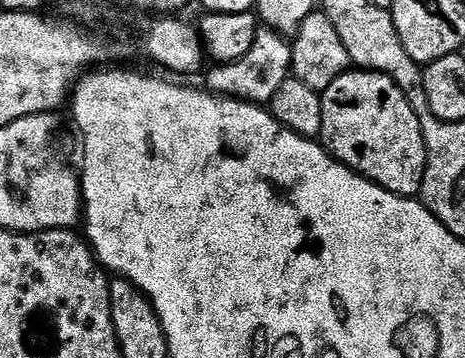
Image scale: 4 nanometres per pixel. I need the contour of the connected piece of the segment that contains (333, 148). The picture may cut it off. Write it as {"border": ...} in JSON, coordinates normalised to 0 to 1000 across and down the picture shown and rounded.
{"border":[[[766,193],[727,212],[692,257],[688,279],[692,360],[686,385],[714,441],[729,444],[759,483],[839,539],[903,545],[920,458],[912,363],[882,282],[841,215]]]}

